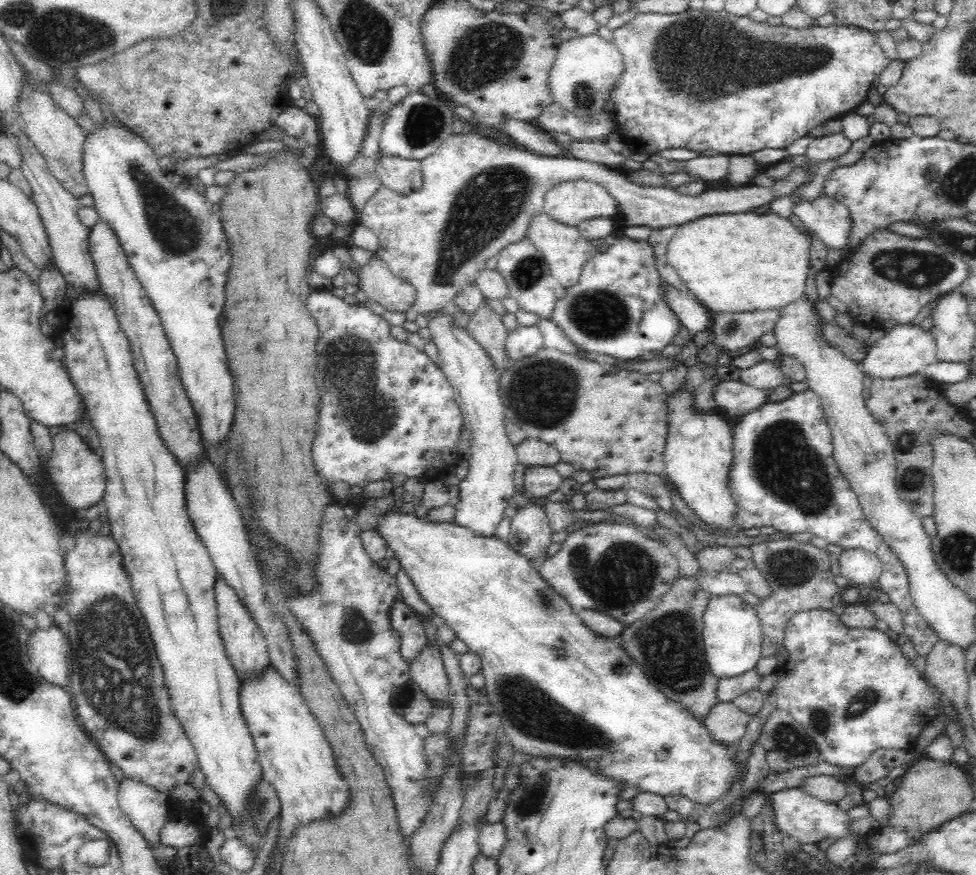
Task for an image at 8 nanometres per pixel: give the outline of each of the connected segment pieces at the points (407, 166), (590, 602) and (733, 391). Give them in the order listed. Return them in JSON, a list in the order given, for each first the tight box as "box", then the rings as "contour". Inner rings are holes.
[{"box":[375,155,424,196],"contour":[[[382,155],[375,168],[383,189],[390,189],[402,196],[418,192],[424,186],[422,161],[388,158]]]},{"box":[538,522,678,624],"contour":[[[598,522],[568,533],[560,550],[553,556],[544,558],[538,571],[545,582],[560,594],[573,610],[600,611],[610,615],[614,621],[626,624],[633,623],[652,611],[652,608],[656,608],[668,592],[672,581],[678,577],[677,564],[665,543],[651,540],[630,525],[613,522]]]},{"box":[716,379,772,417],"contour":[[[740,379],[724,381],[716,390],[717,408],[728,417],[752,412],[770,403],[772,389],[756,388]]]}]

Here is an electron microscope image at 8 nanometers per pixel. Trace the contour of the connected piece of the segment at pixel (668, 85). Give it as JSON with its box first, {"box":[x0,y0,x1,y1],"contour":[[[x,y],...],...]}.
{"box":[611,9,891,156],"contour":[[[688,9],[680,14],[660,14],[660,12],[641,12],[628,20],[624,26],[613,30],[614,44],[622,54],[625,68],[622,76],[616,82],[611,93],[611,99],[616,103],[614,123],[621,132],[621,140],[627,148],[631,148],[635,156],[644,152],[657,152],[663,148],[682,147],[690,150],[712,149],[716,152],[731,155],[750,155],[764,148],[786,148],[792,142],[807,136],[808,131],[828,120],[840,118],[867,100],[867,92],[876,83],[883,68],[891,64],[882,48],[876,42],[875,34],[860,26],[806,26],[792,28],[780,24],[771,26],[769,23],[756,22],[748,16],[735,16],[725,10],[710,11]]]}

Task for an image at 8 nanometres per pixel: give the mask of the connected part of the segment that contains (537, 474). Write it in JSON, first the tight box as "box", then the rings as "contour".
{"box":[522,466,562,498],"contour":[[[525,466],[522,490],[531,497],[544,498],[560,489],[562,478],[554,466]]]}

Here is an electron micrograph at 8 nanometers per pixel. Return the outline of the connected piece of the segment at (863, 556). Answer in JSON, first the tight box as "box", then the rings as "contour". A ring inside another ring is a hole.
{"box":[839,547,882,586],"contour":[[[862,547],[845,548],[840,552],[839,568],[851,586],[878,581],[882,563],[876,553]]]}

